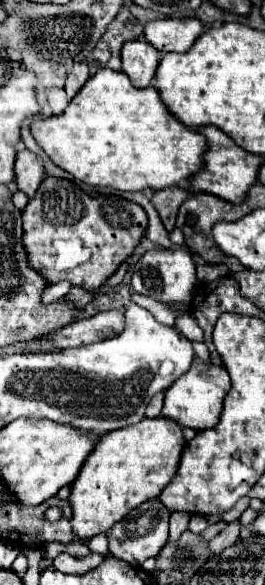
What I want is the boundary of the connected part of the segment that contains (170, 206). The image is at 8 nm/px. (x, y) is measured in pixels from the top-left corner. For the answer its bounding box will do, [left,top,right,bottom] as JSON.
[152,186,190,232]

